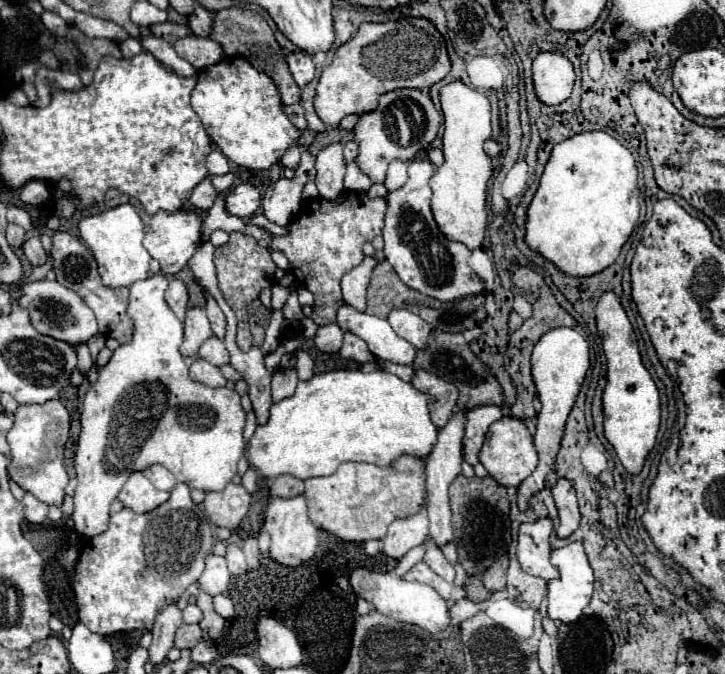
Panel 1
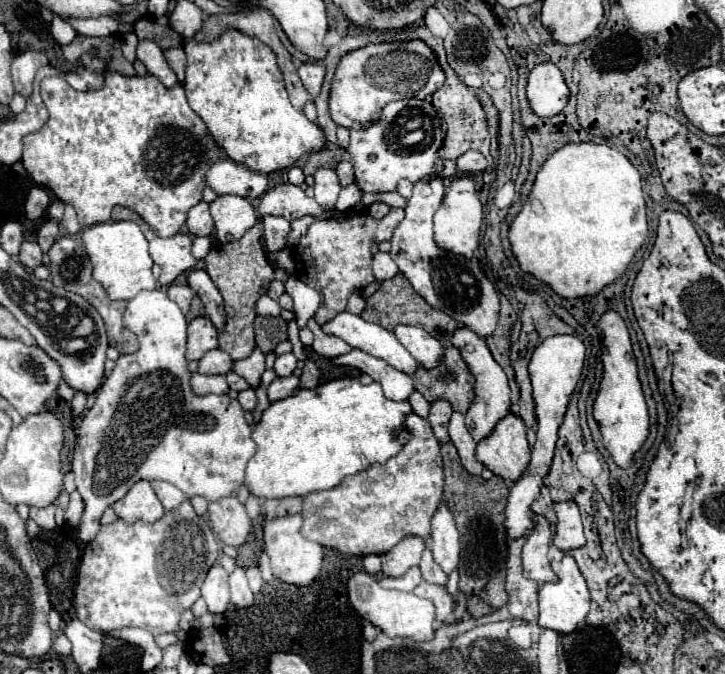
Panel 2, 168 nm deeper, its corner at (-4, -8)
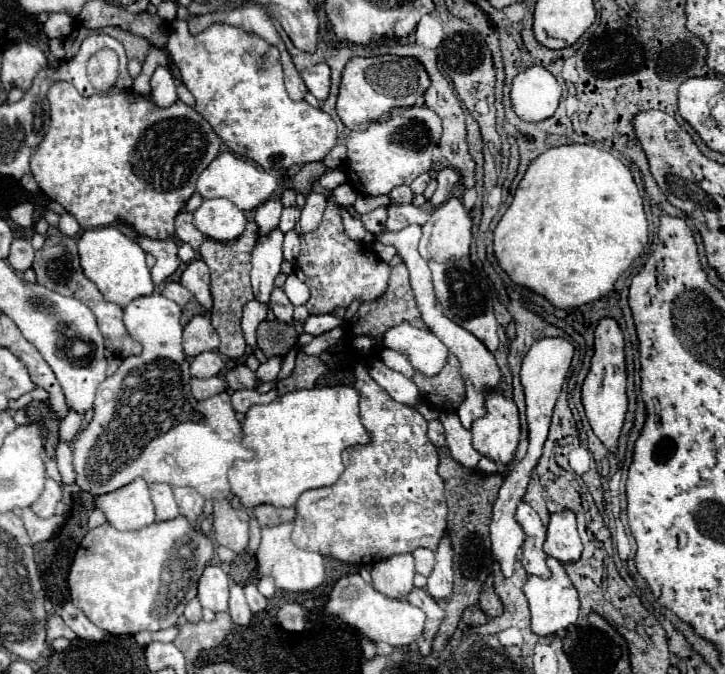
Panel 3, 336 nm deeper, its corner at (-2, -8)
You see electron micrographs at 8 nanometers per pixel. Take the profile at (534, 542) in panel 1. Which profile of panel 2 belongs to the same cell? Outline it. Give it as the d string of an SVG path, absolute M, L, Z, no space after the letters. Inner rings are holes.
M531 514L531 520L535 524L533 532L527 536L527 542L523 546L523 574L539 584L543 582L555 582L557 576L549 566L549 546L551 546L551 530L549 522L543 516Z

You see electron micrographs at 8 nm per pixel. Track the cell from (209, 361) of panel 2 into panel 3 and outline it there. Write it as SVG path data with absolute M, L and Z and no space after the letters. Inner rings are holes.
M203 352L193 358L191 362L191 376L195 378L211 378L221 374L225 368L225 360L219 352Z

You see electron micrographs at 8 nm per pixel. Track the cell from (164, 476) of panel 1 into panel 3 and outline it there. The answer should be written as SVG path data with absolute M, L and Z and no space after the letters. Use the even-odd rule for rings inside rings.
M151 484L149 490L151 490L151 500L155 504L157 520L171 520L179 516L179 508L175 504L175 496L169 484Z

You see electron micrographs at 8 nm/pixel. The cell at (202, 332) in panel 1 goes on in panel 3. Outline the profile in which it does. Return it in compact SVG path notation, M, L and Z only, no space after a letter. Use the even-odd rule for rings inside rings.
M193 316L181 334L181 346L187 356L197 356L207 350L217 350L219 336L207 316Z

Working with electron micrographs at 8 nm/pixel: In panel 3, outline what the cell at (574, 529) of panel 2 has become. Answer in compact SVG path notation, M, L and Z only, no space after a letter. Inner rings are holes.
M563 510L559 514L551 514L551 522L547 526L547 540L543 544L545 554L557 558L559 562L575 562L581 556L583 544L577 532L575 514L571 510Z

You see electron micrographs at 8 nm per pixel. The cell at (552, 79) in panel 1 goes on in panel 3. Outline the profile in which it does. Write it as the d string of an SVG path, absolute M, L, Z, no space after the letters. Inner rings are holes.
M531 66L517 74L511 88L513 110L527 122L541 122L555 114L561 100L561 86L543 66Z

